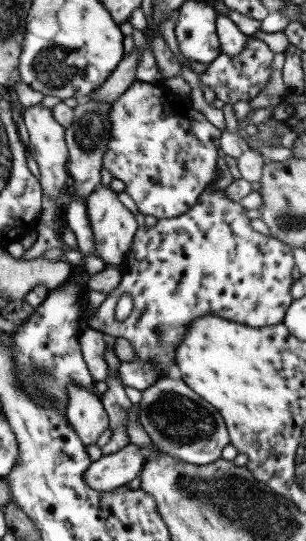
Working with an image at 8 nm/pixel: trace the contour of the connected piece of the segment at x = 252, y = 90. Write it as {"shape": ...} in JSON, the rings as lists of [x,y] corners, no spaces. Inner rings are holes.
{"shape":[[[250,35],[237,55],[230,56],[221,52],[206,70],[199,74],[199,84],[210,86],[215,96],[225,104],[234,104],[239,100],[250,101],[268,84],[272,74],[273,56],[274,53],[264,41]]]}

